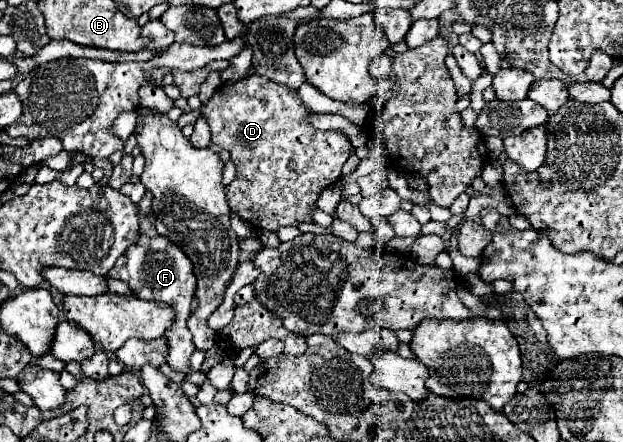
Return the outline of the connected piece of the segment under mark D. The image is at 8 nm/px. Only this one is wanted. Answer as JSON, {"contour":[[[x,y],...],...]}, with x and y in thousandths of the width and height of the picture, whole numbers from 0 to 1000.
{"contour":[[[395,170],[379,188],[356,188],[334,238],[324,242],[340,296],[340,324],[366,337],[379,369],[379,405],[363,423],[366,459],[376,486],[404,514],[446,523],[456,509],[501,505],[498,473],[507,468],[514,437],[549,405],[549,373],[565,346],[565,324],[552,296],[510,296],[498,278],[498,251],[485,238],[478,206],[433,183],[424,170]]]}

